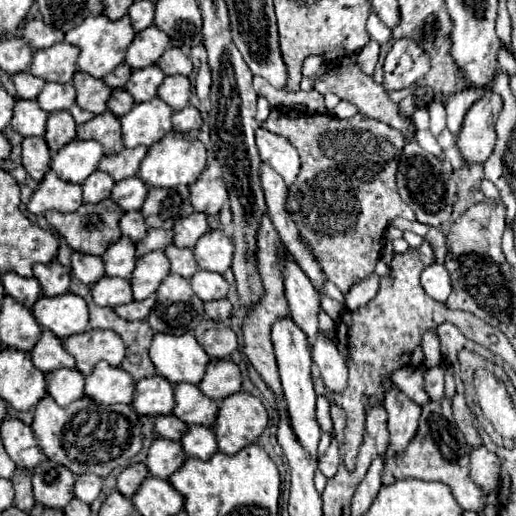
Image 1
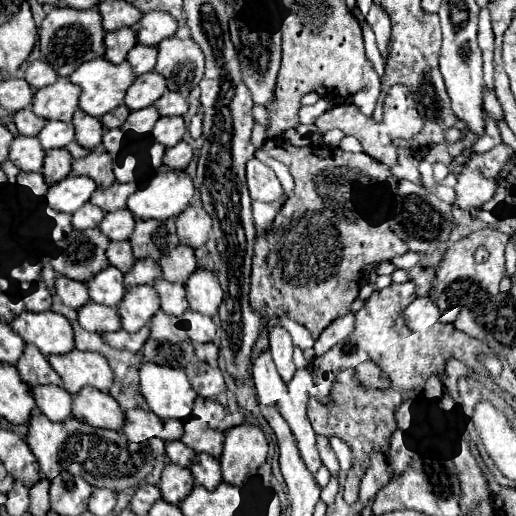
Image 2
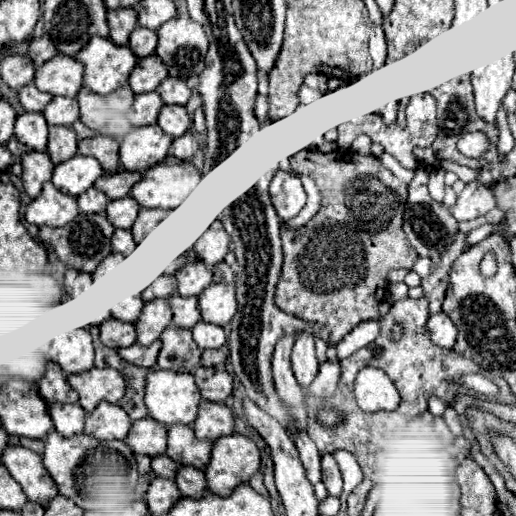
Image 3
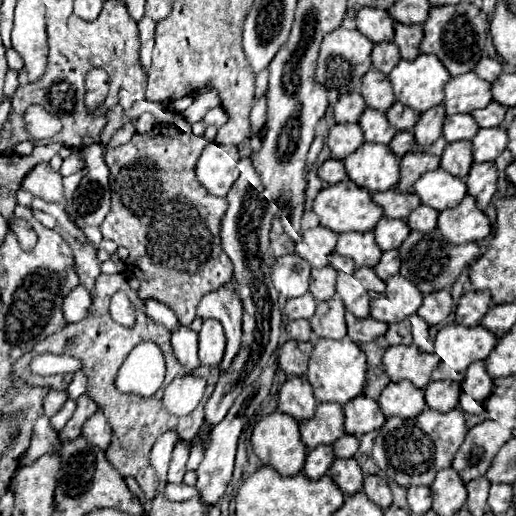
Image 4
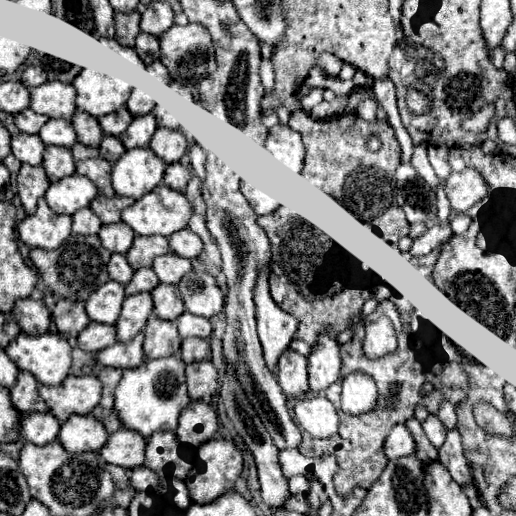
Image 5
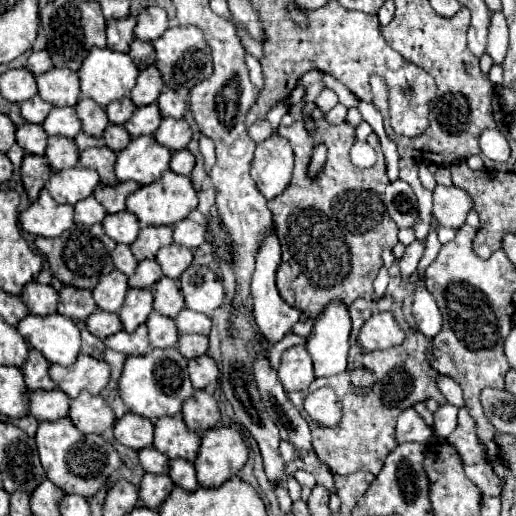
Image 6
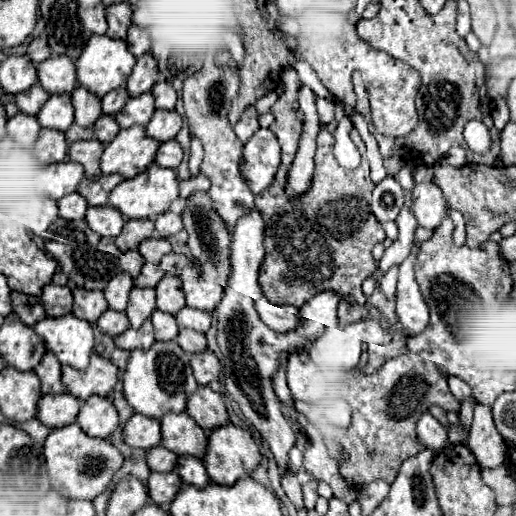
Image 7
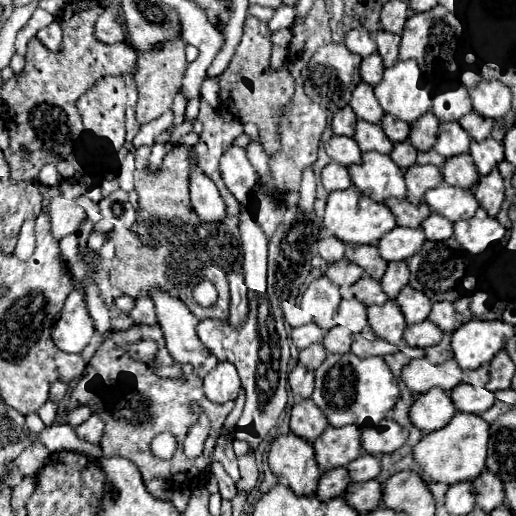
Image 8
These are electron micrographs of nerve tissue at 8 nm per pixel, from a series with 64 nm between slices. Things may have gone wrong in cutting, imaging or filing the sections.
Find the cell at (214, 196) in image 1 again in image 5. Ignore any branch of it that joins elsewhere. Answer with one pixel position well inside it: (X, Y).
(186, 244)

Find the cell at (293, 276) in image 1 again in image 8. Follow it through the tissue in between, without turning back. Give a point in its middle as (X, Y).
(222, 384)

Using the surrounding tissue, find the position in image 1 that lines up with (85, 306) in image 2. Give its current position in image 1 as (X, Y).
(98, 282)

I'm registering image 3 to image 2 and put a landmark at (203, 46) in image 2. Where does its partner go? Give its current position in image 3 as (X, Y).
(206, 31)

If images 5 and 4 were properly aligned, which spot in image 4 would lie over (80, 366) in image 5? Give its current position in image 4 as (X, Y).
(405, 337)

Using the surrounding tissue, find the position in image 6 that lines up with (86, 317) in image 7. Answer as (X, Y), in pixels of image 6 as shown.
(70, 317)

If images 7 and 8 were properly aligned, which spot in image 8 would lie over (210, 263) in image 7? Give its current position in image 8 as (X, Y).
(286, 293)

